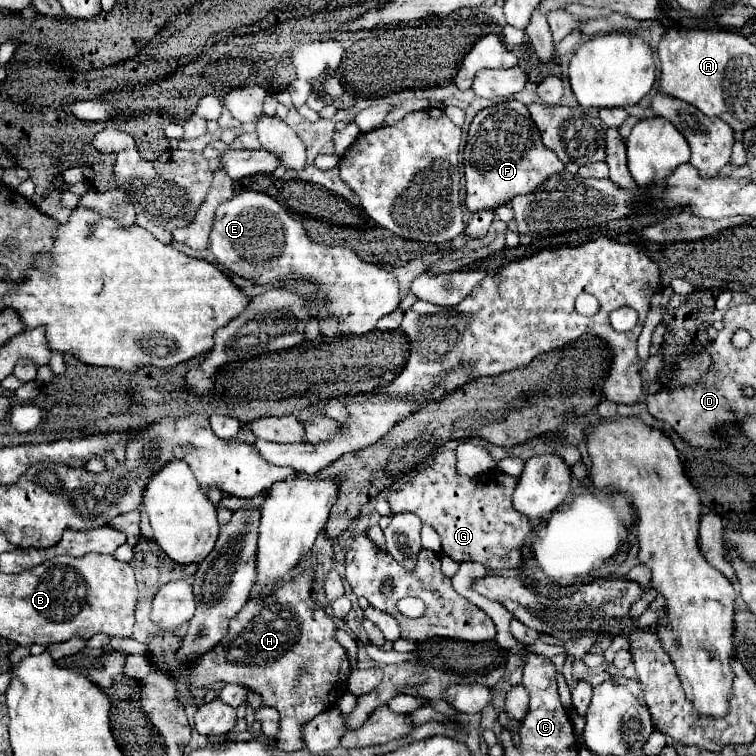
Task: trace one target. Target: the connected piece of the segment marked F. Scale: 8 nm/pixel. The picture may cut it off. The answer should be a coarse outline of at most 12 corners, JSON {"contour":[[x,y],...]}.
{"contour":[[527,105],[475,115],[465,209],[497,211],[565,169]]}

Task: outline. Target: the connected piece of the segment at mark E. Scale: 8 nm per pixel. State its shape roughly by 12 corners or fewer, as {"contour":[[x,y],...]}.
{"contour":[[259,191],[219,205],[209,251],[253,283],[313,279],[327,337],[399,305],[391,273],[313,243]]}

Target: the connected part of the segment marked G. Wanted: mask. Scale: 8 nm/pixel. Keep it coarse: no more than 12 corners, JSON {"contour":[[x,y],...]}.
{"contour":[[455,451],[387,495],[389,516],[431,525],[451,559],[517,569],[531,531],[497,469],[455,471]]}

